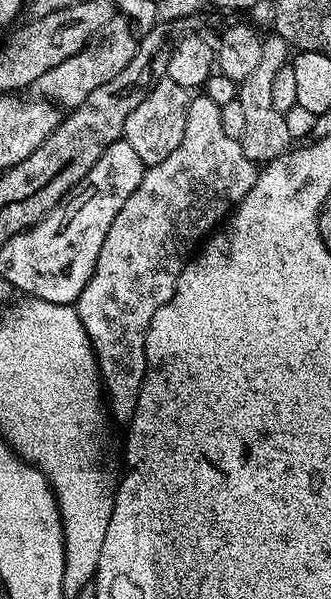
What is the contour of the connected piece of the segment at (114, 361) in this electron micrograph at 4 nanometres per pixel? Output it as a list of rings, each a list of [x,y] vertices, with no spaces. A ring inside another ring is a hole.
[[[205,95],[191,96],[180,147],[176,147],[176,151],[172,151],[164,163],[151,165],[143,172],[140,187],[128,195],[128,203],[124,203],[124,207],[120,207],[120,215],[112,219],[112,227],[108,227],[104,247],[100,247],[100,259],[96,259],[92,279],[88,279],[76,302],[80,323],[84,323],[84,331],[88,331],[88,339],[94,344],[98,376],[102,378],[109,416],[122,423],[129,422],[134,416],[136,399],[142,393],[146,374],[144,343],[152,315],[156,315],[160,307],[174,297],[176,279],[180,279],[190,258],[219,228],[218,220],[222,216],[223,220],[240,202],[245,201],[248,191],[252,191],[260,176],[256,162],[244,155],[242,142],[224,135],[224,127],[220,124],[221,110],[221,105],[212,103],[212,99]]]

